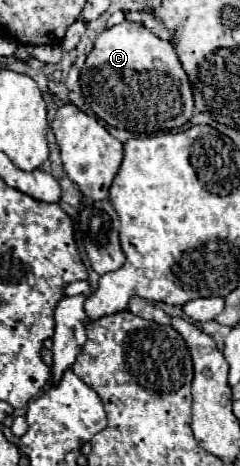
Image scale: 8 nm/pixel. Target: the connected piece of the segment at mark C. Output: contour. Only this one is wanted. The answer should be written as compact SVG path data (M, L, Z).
M123 21L97 37L79 83L85 105L101 121L135 135L171 131L193 117L193 93L173 45L133 21Z

